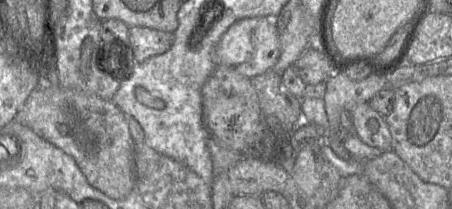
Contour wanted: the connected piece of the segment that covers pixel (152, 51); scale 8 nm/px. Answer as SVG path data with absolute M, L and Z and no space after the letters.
M129 27L129 40L137 63L165 53L173 43L173 33L152 28Z

